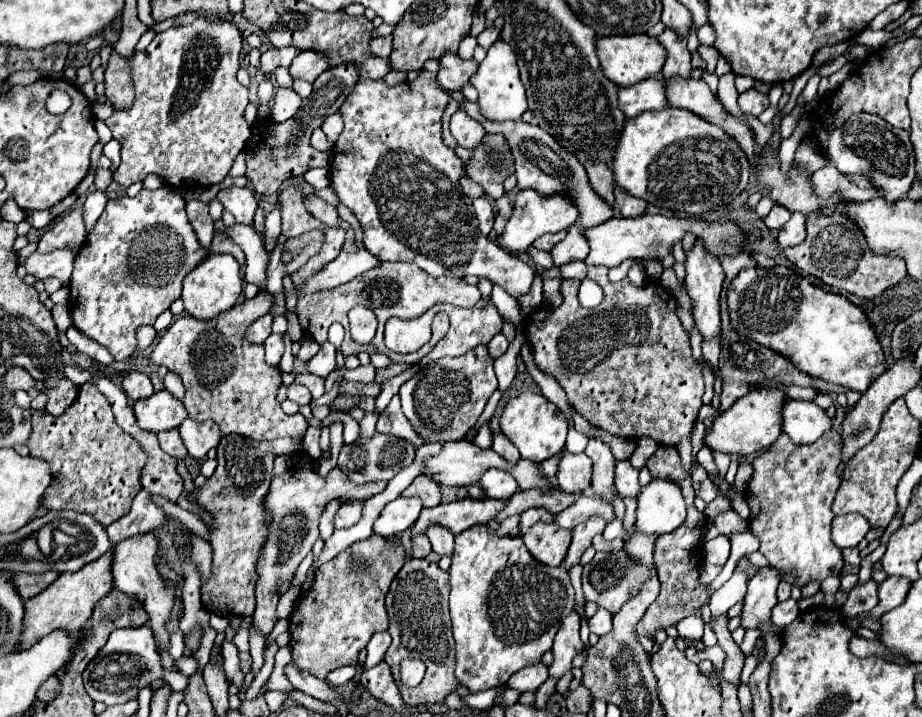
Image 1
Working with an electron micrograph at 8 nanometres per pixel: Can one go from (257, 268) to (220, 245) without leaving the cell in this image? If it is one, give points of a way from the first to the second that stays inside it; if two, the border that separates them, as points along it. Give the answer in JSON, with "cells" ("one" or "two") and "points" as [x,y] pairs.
{"cells":"two","points":[[215,231],[226,232],[239,245],[239,248],[241,248],[241,250],[244,252],[244,264]]}

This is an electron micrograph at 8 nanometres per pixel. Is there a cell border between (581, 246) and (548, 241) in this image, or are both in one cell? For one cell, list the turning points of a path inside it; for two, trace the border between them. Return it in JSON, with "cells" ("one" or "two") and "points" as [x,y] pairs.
{"cells":"two","points":[[551,253],[551,250],[561,240],[563,240],[563,238],[565,238],[566,231]]}

